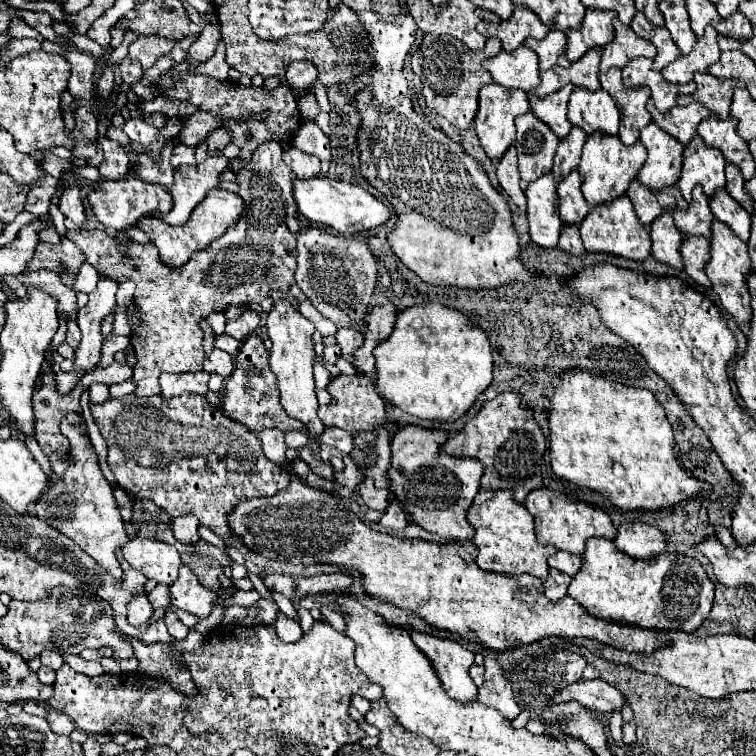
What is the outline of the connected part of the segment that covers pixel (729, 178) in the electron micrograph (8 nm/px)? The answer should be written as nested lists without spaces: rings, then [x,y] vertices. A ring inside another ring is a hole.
[[[730,163],[726,165],[726,191],[728,195],[738,201],[748,213],[754,211],[754,203],[752,203],[752,197],[746,193],[744,189],[744,179],[740,175],[740,171],[736,171],[736,167],[732,167]]]

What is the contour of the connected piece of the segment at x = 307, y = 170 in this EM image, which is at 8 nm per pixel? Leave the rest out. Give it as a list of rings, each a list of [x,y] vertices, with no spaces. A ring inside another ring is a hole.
[[[294,147],[284,153],[284,163],[290,167],[292,175],[298,179],[310,179],[320,175],[320,159],[306,155]]]

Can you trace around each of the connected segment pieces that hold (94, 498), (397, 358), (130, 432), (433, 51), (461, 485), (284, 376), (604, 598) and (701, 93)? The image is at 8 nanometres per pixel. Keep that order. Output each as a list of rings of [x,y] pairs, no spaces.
[[[68,413],[60,423],[60,431],[70,441],[70,457],[72,457],[72,463],[62,479],[68,497],[44,495],[44,499],[40,499],[40,503],[36,503],[34,515],[38,519],[46,521],[48,525],[60,529],[64,535],[68,535],[72,541],[76,541],[84,553],[94,557],[110,575],[120,579],[122,569],[120,569],[118,559],[114,557],[114,551],[116,551],[116,547],[122,547],[130,539],[124,531],[124,521],[118,513],[118,507],[116,507],[116,501],[112,495],[112,487],[108,485],[108,481],[104,479],[104,475],[96,463],[96,453],[88,439],[86,421],[78,413]]]
[[[438,303],[414,305],[398,313],[392,335],[374,351],[376,359],[376,391],[408,415],[426,421],[454,423],[478,399],[492,381],[492,353],[486,333],[472,325],[460,311]]]
[[[184,393],[172,399],[166,399],[162,395],[154,395],[148,399],[126,395],[122,399],[106,399],[102,405],[90,403],[90,411],[94,423],[100,429],[100,435],[108,445],[108,465],[124,491],[128,491],[132,497],[152,499],[172,517],[192,513],[204,527],[212,529],[222,539],[228,539],[232,535],[228,513],[232,513],[232,509],[240,501],[276,495],[290,483],[290,473],[266,459],[256,433],[230,419],[220,405],[210,405],[206,395]]]
[[[434,35],[434,37],[424,37],[422,43],[414,47],[412,63],[408,59],[406,67],[412,67],[414,75],[418,75],[426,105],[434,113],[442,115],[452,125],[468,127],[474,121],[474,115],[478,111],[478,93],[482,85],[492,83],[492,77],[488,75],[488,71],[482,69],[480,63],[486,57],[496,57],[500,51],[502,47],[498,39],[488,39],[484,49],[472,51],[464,47],[464,43],[460,43],[458,39],[452,39],[450,35]]]
[[[406,425],[402,427],[394,437],[392,437],[392,461],[388,469],[388,479],[390,479],[390,491],[392,495],[402,503],[404,511],[412,517],[416,525],[430,533],[438,533],[440,537],[448,541],[464,541],[472,539],[474,531],[472,525],[466,523],[466,511],[472,505],[472,499],[476,497],[480,489],[480,477],[482,477],[482,467],[474,459],[452,459],[450,455],[444,455],[440,451],[440,445],[448,439],[446,431],[438,429],[424,429],[416,425]]]
[[[278,301],[266,317],[266,329],[272,341],[268,365],[272,373],[278,377],[280,405],[292,419],[304,423],[310,437],[320,437],[320,433],[324,431],[324,423],[318,419],[318,399],[314,391],[314,325],[306,317],[302,317],[300,311],[296,311],[288,301]]]
[[[590,537],[582,555],[582,567],[574,575],[568,595],[600,619],[644,629],[692,633],[710,613],[714,583],[708,579],[702,563],[684,553],[666,551],[652,559],[632,559],[614,541]]]
[[[696,73],[694,83],[696,83],[696,91],[692,95],[680,95],[676,99],[676,103],[686,107],[686,105],[698,101],[698,103],[706,105],[720,119],[726,119],[730,115],[732,93],[740,83],[730,81],[730,79],[716,79],[716,77],[710,77],[708,73]]]

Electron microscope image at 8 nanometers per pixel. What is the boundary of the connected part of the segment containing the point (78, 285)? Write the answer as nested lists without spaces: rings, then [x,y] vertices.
[[[89,263],[81,266],[75,279],[73,289],[76,292],[91,293],[98,283],[98,271]]]

